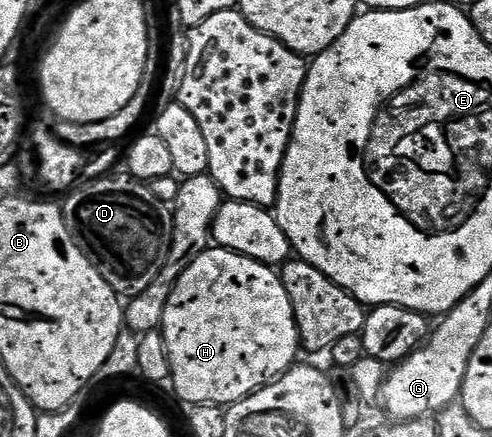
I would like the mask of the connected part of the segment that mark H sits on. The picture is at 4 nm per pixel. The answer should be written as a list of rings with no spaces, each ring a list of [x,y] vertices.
[[[207,249],[180,275],[168,307],[164,307],[160,332],[170,360],[172,384],[187,406],[234,405],[293,369],[299,360],[298,324],[281,276],[271,266],[227,249]]]

